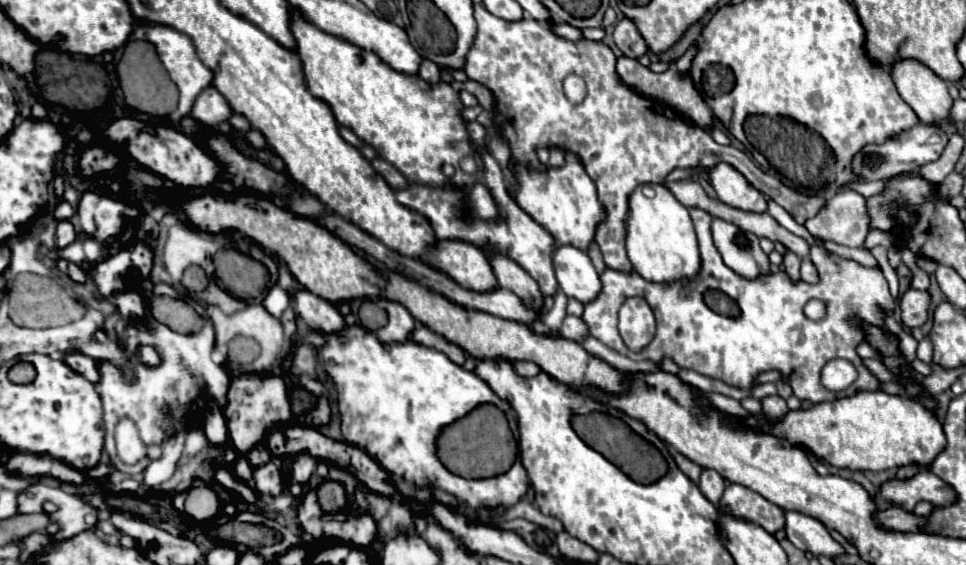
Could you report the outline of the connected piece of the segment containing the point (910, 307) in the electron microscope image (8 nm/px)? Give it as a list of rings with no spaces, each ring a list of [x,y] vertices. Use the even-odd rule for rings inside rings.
[[[909,289],[901,297],[901,317],[903,317],[903,325],[909,327],[909,329],[921,327],[927,321],[929,303],[931,303],[931,297],[929,297],[927,291]]]

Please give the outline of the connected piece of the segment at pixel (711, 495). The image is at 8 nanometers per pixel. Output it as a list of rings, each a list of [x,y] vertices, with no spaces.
[[[705,469],[705,471],[701,473],[699,489],[701,489],[701,493],[703,493],[713,505],[719,505],[719,499],[721,499],[721,495],[723,495],[723,491],[725,491],[725,479],[723,479],[717,471]]]

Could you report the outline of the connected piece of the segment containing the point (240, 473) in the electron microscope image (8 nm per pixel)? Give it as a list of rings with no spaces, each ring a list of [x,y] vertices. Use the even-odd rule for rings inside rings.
[[[239,455],[239,457],[235,459],[235,463],[233,463],[233,473],[235,473],[241,481],[249,481],[251,475],[253,475],[253,467],[249,465],[249,461],[247,461],[243,455]]]

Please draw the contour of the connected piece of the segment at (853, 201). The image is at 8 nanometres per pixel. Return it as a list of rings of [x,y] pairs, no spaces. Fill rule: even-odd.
[[[841,191],[827,199],[821,213],[805,223],[811,235],[831,239],[847,247],[863,247],[869,233],[865,197],[857,191]]]

